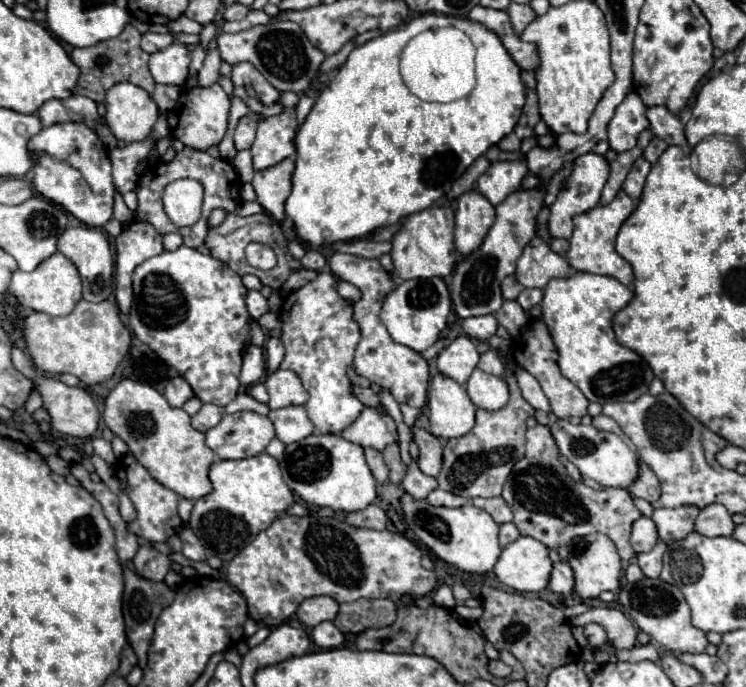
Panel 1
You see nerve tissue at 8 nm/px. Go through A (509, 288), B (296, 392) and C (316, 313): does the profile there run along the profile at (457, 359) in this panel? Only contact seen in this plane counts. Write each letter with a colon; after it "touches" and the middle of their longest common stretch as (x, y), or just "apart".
A: apart
B: apart
C: apart

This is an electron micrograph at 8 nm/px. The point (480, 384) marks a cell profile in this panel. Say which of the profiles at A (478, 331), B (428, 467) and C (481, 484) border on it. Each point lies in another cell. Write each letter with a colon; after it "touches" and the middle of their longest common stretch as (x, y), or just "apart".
A: apart
B: apart
C: touches (504, 404)

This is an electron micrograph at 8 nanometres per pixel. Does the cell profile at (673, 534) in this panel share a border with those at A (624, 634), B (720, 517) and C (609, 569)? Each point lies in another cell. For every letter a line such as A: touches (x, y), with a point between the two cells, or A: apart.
A: apart
B: touches (695, 518)
C: apart

